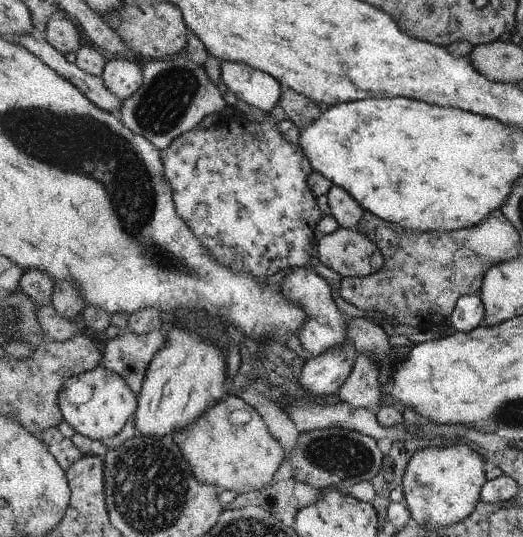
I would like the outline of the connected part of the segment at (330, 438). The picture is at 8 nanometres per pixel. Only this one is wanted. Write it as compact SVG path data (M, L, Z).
M342 428L315 429L303 432L288 457L291 478L303 480L312 489L339 487L349 490L361 481L371 480L383 464L383 454L369 435Z

